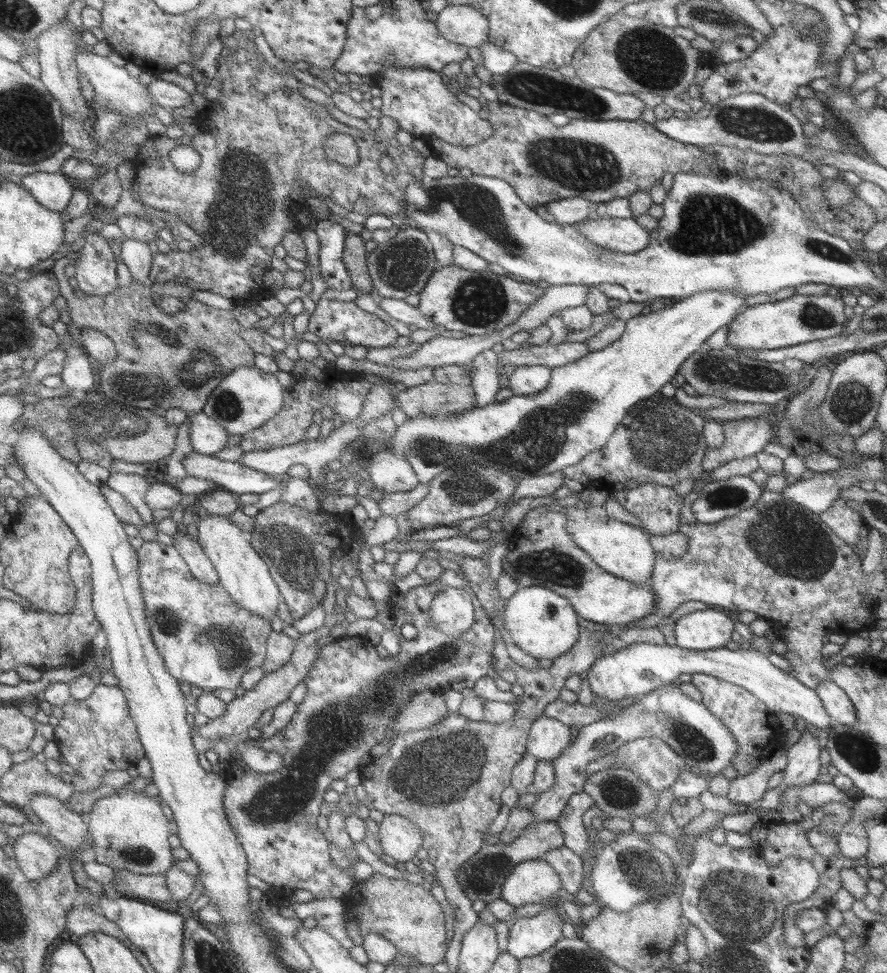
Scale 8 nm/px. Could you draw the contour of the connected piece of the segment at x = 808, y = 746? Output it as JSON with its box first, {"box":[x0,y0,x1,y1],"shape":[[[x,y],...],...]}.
{"box":[782,731,822,788],"shape":[[[808,731],[800,737],[798,742],[787,746],[787,763],[782,771],[784,786],[802,788],[816,782],[820,774],[820,752],[822,747],[818,745],[814,736]]]}

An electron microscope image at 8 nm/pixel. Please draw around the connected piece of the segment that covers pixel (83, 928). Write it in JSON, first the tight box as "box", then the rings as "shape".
{"box":[69,906,130,944],"shape":[[[88,906],[73,909],[69,916],[69,930],[76,939],[100,932],[115,936],[130,944],[128,935],[116,921],[108,916],[100,915],[100,911],[92,910]]]}

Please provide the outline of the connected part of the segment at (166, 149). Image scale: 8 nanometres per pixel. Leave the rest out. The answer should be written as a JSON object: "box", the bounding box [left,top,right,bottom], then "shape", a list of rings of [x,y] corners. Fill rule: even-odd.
{"box":[132,25,428,304],"shape":[[[240,25],[234,36],[240,42],[240,45],[237,48],[234,48],[233,53],[230,53],[229,55],[224,54],[221,58],[222,66],[220,66],[218,78],[222,85],[222,95],[224,97],[222,98],[222,101],[220,101],[217,106],[210,111],[210,114],[208,114],[208,122],[206,122],[206,124],[208,124],[208,126],[206,126],[208,130],[202,130],[200,135],[196,135],[195,137],[185,136],[177,141],[173,139],[169,140],[166,136],[151,136],[144,144],[142,144],[142,150],[140,150],[140,154],[137,156],[138,158],[133,160],[132,163],[136,168],[134,188],[141,192],[141,198],[144,202],[142,204],[146,204],[158,211],[166,211],[175,218],[179,217],[204,239],[203,245],[200,248],[195,247],[193,251],[188,249],[181,251],[179,249],[171,250],[169,253],[159,252],[156,254],[153,268],[151,270],[151,279],[153,282],[164,284],[172,281],[176,281],[177,283],[184,281],[185,283],[190,284],[190,286],[192,286],[191,289],[194,291],[207,289],[210,292],[226,296],[226,298],[232,298],[236,304],[252,304],[270,296],[270,290],[268,290],[268,288],[264,288],[266,286],[265,278],[274,268],[274,259],[276,258],[274,254],[276,254],[276,248],[278,248],[280,244],[283,244],[284,239],[288,234],[293,231],[297,231],[297,226],[294,225],[294,223],[297,223],[296,210],[292,210],[292,206],[290,206],[290,202],[292,202],[296,193],[302,193],[306,188],[309,188],[310,190],[314,190],[316,194],[320,194],[320,196],[328,196],[330,200],[333,200],[340,207],[353,213],[364,214],[365,216],[368,216],[368,218],[374,216],[374,214],[388,215],[388,217],[396,214],[401,218],[408,220],[408,210],[406,210],[406,203],[409,202],[407,199],[408,191],[413,184],[419,184],[419,182],[423,182],[427,178],[425,167],[428,158],[426,158],[422,152],[418,152],[414,146],[402,146],[402,144],[398,142],[396,134],[401,130],[401,127],[400,124],[392,118],[384,117],[382,124],[380,124],[380,128],[372,133],[372,135],[366,131],[360,130],[360,128],[350,127],[346,124],[342,124],[342,122],[338,122],[330,112],[326,112],[326,108],[324,108],[323,105],[318,104],[318,102],[312,102],[312,100],[308,100],[308,98],[304,98],[304,96],[302,96],[302,92],[298,90],[301,88],[301,81],[298,80],[296,76],[281,72],[278,68],[268,64],[268,58],[260,55],[260,50],[258,50],[256,42],[254,42],[254,40],[250,40],[246,35],[246,25]],[[338,133],[354,136],[354,138],[356,138],[356,142],[358,143],[358,146],[360,146],[360,156],[362,157],[362,163],[360,163],[360,165],[356,165],[356,167],[342,166],[340,162],[333,162],[328,158],[328,156],[326,156],[326,150],[324,150],[326,139],[328,136],[336,135]],[[185,145],[195,147],[202,156],[202,166],[198,167],[194,172],[184,172],[174,166],[174,162],[172,162],[172,156],[170,156],[172,155],[172,152],[174,152],[176,148]],[[386,156],[392,156],[392,158],[394,158],[394,162],[396,162],[396,166],[399,168],[398,174],[390,176],[390,174],[386,174],[383,171],[382,160],[384,160]]]}

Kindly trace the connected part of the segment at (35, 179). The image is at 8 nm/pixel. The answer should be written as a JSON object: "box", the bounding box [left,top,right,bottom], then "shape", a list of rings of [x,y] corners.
{"box":[22,172,76,213],"shape":[[[35,172],[22,178],[22,184],[32,191],[48,209],[64,213],[75,197],[76,185],[63,172]]]}

